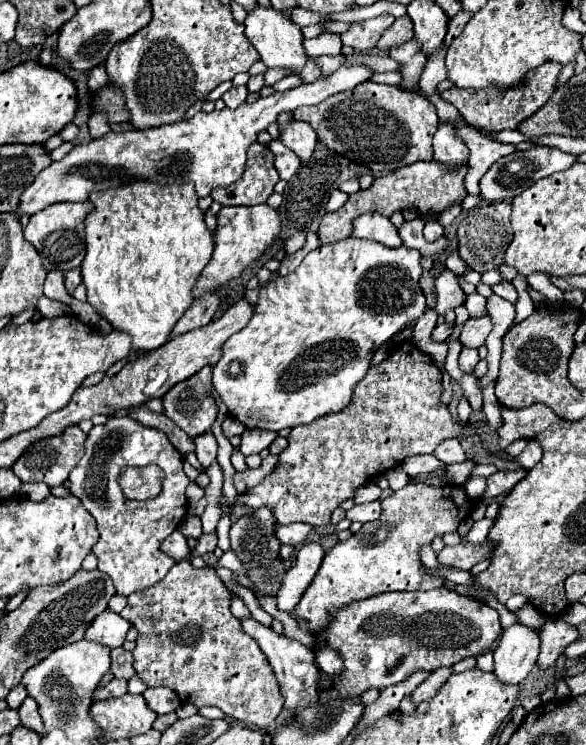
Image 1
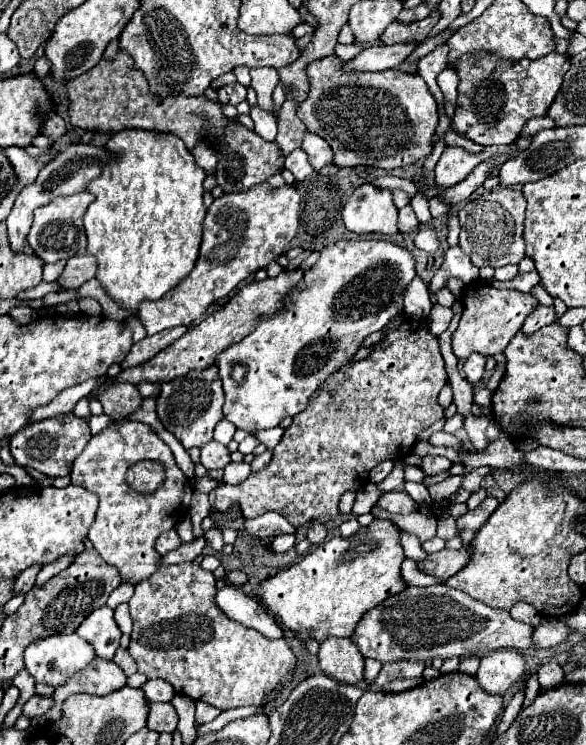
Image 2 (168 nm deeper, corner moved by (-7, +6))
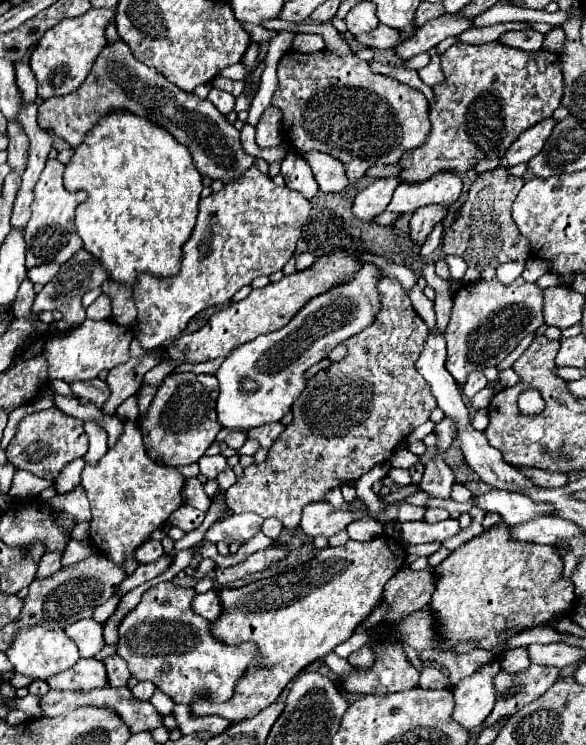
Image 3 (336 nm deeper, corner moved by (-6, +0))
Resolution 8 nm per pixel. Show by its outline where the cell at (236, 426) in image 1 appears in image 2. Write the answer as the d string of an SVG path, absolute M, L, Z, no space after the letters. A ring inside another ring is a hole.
M223 419L217 427L215 427L215 437L213 439L217 439L217 441L221 441L223 445L227 445L231 439L233 439L233 435L235 435L235 431L237 431L237 427L231 423L231 421L227 421L227 419Z

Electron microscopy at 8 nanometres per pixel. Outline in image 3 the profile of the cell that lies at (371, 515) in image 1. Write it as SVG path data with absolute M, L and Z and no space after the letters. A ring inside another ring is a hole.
M402 503L400 509L398 509L398 521L400 523L404 523L404 521L420 521L420 519L424 519L424 513L426 513L424 507Z

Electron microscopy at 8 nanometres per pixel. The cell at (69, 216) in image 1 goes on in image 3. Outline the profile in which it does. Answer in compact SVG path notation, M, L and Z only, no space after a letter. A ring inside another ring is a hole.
M56 159L48 161L36 187L34 187L34 203L32 203L32 219L28 221L24 229L24 241L26 241L26 267L32 269L36 265L44 263L66 263L72 255L76 255L82 249L82 239L76 233L74 227L74 211L86 199L84 191L70 193L64 189L62 183L64 165Z

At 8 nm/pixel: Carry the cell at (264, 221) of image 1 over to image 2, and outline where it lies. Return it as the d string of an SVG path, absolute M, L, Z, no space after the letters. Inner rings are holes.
M269 183L243 193L223 193L223 197L215 199L207 209L203 243L193 273L179 283L175 293L167 293L165 301L145 301L143 309L139 309L139 321L145 325L147 335L197 321L207 305L227 297L243 279L275 261L297 233L299 203L301 197L293 185L273 189Z

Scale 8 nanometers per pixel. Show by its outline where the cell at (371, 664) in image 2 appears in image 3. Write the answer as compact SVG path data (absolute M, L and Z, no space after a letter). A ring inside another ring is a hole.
M367 644L358 650L358 653L352 653L347 660L355 668L371 669L374 664L375 657L371 647Z

